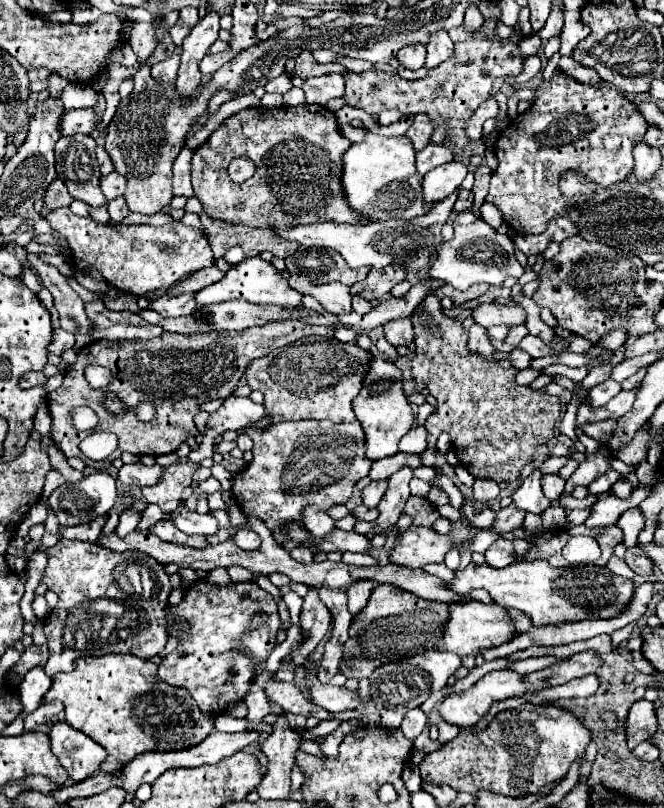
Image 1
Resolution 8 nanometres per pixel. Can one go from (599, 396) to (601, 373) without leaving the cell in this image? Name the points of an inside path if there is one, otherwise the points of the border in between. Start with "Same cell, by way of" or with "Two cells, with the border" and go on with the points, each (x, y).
Two cells, with the border (587, 394), (591, 391), (591, 389), (597, 386), (597, 384), (605, 382), (605, 380), (608, 380), (610, 377)

